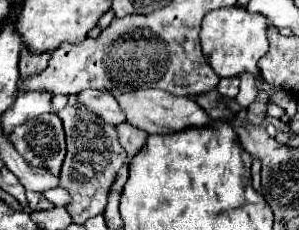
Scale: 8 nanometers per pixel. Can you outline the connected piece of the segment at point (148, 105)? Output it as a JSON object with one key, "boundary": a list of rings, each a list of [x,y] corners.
{"boundary":[[[108,89],[124,109],[126,121],[146,133],[172,133],[186,127],[202,127],[210,123],[210,117],[200,109],[200,105],[190,97],[176,97],[172,93],[164,93],[160,89],[138,89],[130,93],[122,93],[118,89]]]}

